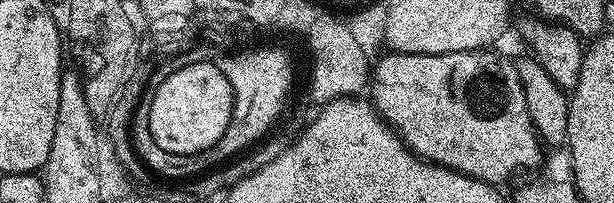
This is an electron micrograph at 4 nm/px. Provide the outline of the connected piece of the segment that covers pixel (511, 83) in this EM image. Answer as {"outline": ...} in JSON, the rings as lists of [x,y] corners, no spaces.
{"outline":[[[478,48],[477,50],[461,50],[460,52],[450,52],[449,54],[433,54],[432,56],[426,56],[425,54],[405,54],[404,52],[392,52],[388,51],[386,53],[387,56],[383,56],[379,61],[374,61],[373,67],[369,72],[369,93],[371,92],[371,96],[369,95],[370,103],[373,105],[376,112],[378,112],[380,118],[386,123],[390,124],[392,128],[395,129],[396,132],[399,133],[401,139],[403,139],[403,143],[407,145],[408,148],[411,149],[412,152],[415,153],[416,156],[428,161],[434,162],[437,164],[443,165],[444,168],[453,168],[455,171],[460,172],[461,174],[465,174],[466,176],[472,176],[473,178],[477,178],[478,180],[484,180],[486,184],[493,184],[496,186],[502,185],[501,182],[506,178],[510,172],[515,172],[519,167],[523,168],[535,168],[539,163],[543,160],[543,151],[545,151],[544,145],[541,143],[539,139],[539,135],[535,132],[535,127],[533,126],[533,122],[529,118],[529,110],[525,106],[525,90],[521,86],[521,78],[517,74],[517,70],[515,69],[514,63],[509,59],[506,60],[505,57],[502,56],[501,53],[495,52],[499,50],[492,50],[491,48]]]}

